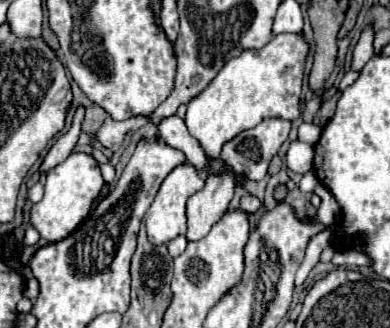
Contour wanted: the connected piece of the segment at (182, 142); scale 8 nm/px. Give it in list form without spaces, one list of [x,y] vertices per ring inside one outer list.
[[[171,115],[171,117],[165,117],[159,121],[159,137],[167,145],[181,149],[189,157],[189,163],[195,169],[201,169],[201,173],[205,173],[205,175],[213,173],[213,169],[217,169],[217,165],[221,165],[219,161],[213,161],[213,165],[209,165],[209,161],[205,161],[205,153],[201,153],[201,145],[197,145],[197,141],[193,141],[193,137],[189,137],[189,131],[185,129],[185,121],[177,115]]]

